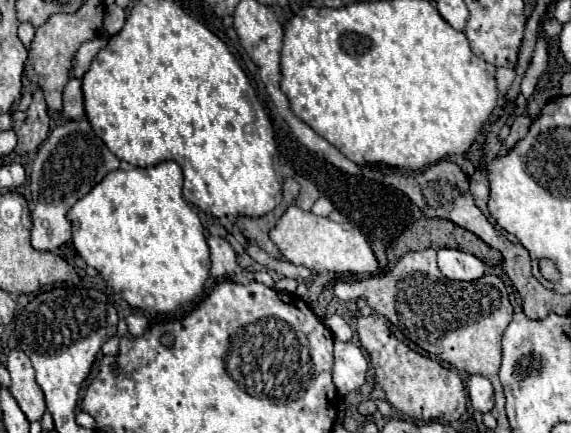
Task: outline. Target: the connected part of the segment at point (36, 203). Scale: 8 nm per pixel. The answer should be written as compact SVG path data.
M66 120L58 124L50 136L42 142L38 148L38 154L32 162L32 172L30 172L30 190L32 190L32 246L36 250L56 250L62 244L66 244L72 238L72 222L68 220L68 210L92 190L104 178L104 174L118 170L120 160L108 150L108 146L98 138L90 126L88 120Z

